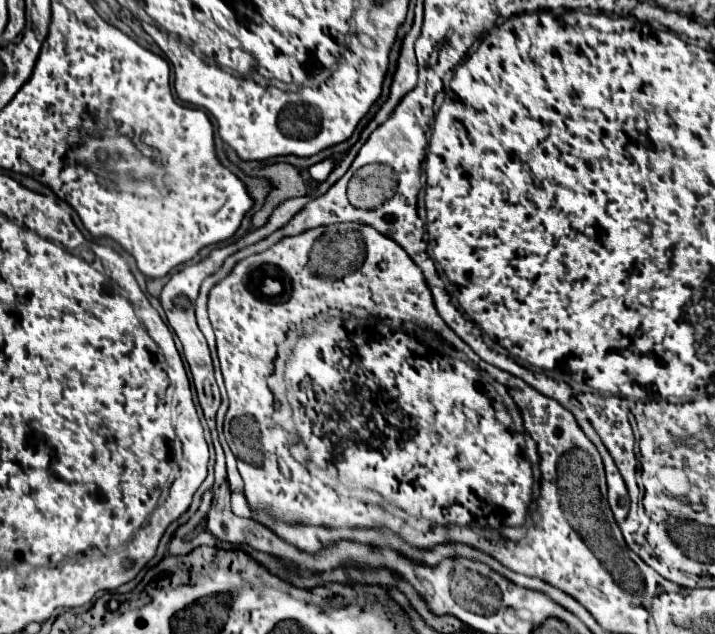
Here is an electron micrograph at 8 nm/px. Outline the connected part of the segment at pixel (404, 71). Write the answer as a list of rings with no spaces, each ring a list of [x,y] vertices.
[[[418,9],[418,15],[414,19],[414,25],[410,29],[410,33],[404,37],[402,41],[402,53],[400,53],[400,59],[398,59],[398,69],[394,73],[394,81],[392,81],[392,87],[390,87],[390,97],[388,101],[380,107],[378,115],[374,117],[374,125],[380,125],[384,123],[392,111],[396,109],[396,105],[400,103],[400,99],[412,91],[416,87],[416,75],[418,75],[418,69],[416,69],[416,57],[414,57],[414,41],[418,39],[420,35],[420,27],[422,27],[422,11]]]

